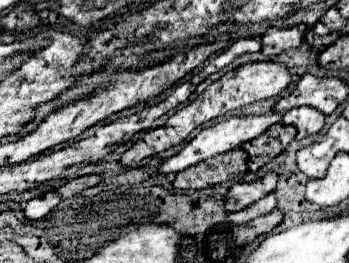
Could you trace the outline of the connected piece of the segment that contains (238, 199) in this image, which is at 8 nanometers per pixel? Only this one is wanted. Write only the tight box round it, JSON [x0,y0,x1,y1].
[224,172,278,212]

